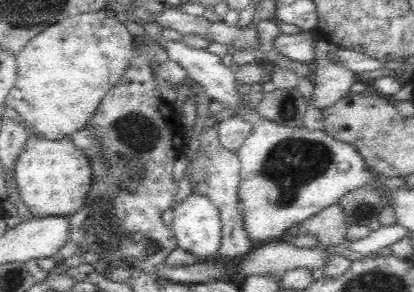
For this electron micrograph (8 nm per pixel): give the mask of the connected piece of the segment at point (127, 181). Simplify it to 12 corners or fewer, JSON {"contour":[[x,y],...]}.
{"contour":[[140,39],[70,137],[93,183],[68,240],[135,272],[178,248],[161,214],[187,141]]}

